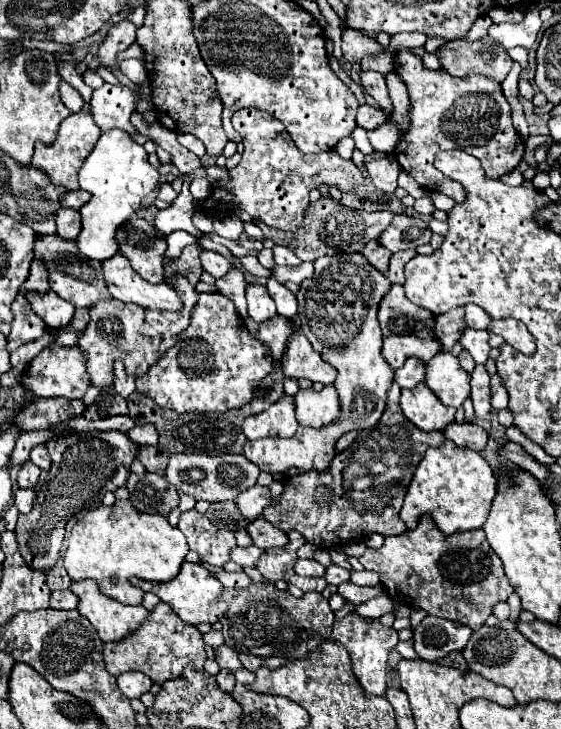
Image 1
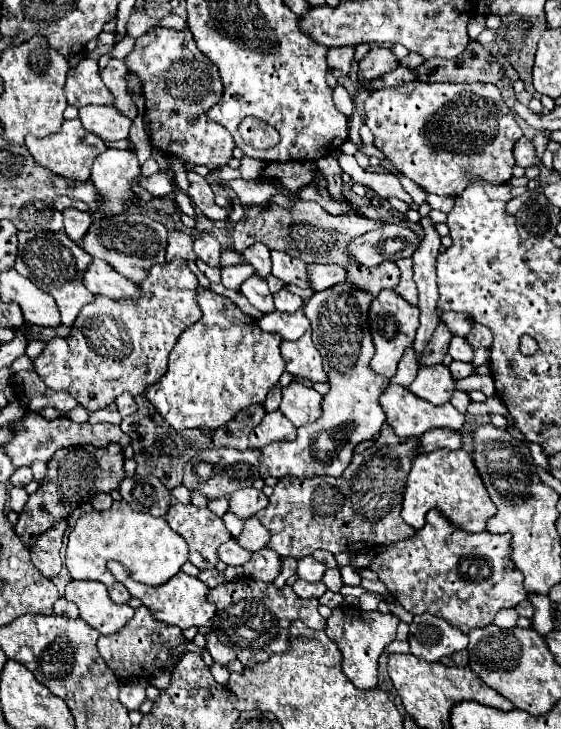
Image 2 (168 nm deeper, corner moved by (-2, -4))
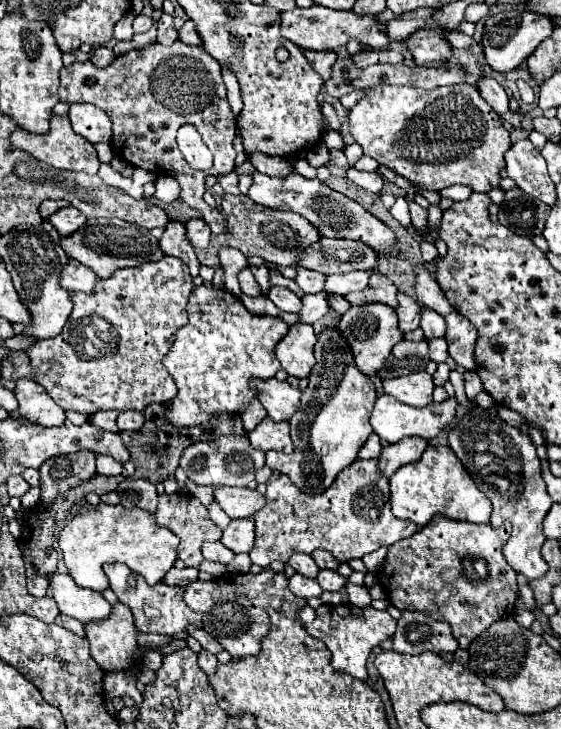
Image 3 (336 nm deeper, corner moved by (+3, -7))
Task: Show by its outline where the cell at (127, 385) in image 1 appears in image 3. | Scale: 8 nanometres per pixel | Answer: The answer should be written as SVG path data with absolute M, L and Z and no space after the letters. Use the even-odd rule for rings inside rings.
M124 410L118 414L116 424L120 430L140 430L144 424L144 416L142 412L136 412L136 410Z

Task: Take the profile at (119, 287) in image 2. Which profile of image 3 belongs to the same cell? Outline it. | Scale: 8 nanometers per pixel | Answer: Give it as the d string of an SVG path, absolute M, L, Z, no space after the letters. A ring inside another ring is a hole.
M70 260L66 264L66 268L62 268L62 276L60 276L60 284L66 290L70 290L70 292L80 290L80 292L86 292L86 294L94 292L98 280L100 278L90 268L80 264L78 260Z

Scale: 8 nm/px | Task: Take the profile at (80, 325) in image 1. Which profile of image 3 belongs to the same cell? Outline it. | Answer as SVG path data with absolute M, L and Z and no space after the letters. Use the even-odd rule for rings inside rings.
M16 334L16 336L12 336L12 338L8 338L6 342L4 342L4 346L6 348L10 348L10 350L26 350L28 346L32 346L36 342L36 338L28 338L28 336L24 336L24 334Z

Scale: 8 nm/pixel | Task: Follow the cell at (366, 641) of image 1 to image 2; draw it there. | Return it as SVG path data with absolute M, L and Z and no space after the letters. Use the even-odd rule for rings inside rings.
M341 605L333 609L333 615L327 619L325 633L333 643L337 643L343 661L341 669L351 679L357 689L375 689L377 687L377 659L383 653L385 645L395 641L399 619L393 613L379 613L379 611L363 611L355 605Z

